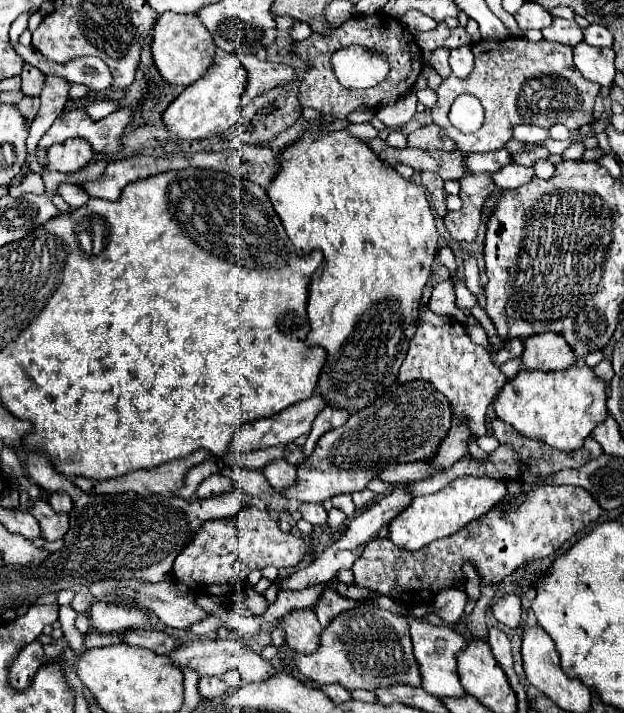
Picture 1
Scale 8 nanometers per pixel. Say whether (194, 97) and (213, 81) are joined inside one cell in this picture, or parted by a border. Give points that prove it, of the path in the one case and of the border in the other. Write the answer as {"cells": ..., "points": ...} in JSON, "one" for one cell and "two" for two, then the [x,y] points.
{"cells":"one","points":[[203,91]]}

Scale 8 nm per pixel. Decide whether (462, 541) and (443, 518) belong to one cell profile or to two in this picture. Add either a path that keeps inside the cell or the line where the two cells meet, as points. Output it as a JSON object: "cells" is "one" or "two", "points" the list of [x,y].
{"cells":"two","points":[[418,550],[427,546],[430,542],[453,536],[456,532],[461,531],[462,528],[465,528],[466,524],[485,516],[489,511]]}

